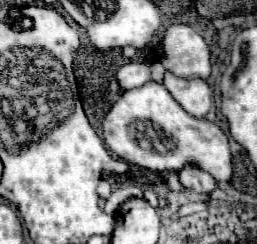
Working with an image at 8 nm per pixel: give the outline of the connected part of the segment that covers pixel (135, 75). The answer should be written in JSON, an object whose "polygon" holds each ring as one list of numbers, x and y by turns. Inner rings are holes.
{"polygon":[[129,62,129,64,123,64,117,70,117,84,119,84,121,90,139,88,139,86,147,84,149,80,151,80,151,76,149,76,149,64]]}

